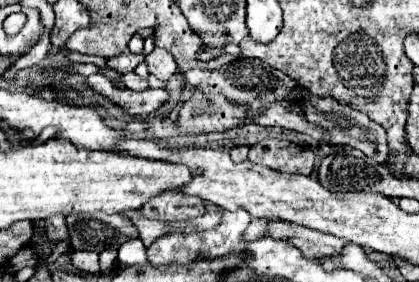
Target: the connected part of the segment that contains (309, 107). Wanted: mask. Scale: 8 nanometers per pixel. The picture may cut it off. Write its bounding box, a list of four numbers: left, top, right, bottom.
[288,87,388,163]

